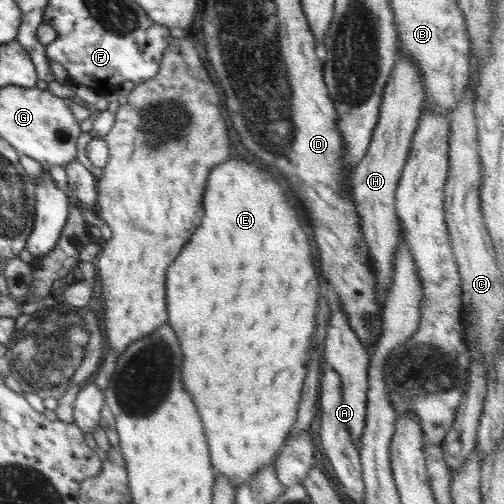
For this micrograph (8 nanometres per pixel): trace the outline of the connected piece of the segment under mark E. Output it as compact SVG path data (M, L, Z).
M230 158L230 160L226 160L224 164L220 164L220 166L216 166L212 172L210 172L210 178L208 178L208 184L206 186L206 192L204 192L204 196L201 197L201 204L204 204L204 210L202 213L202 226L194 232L194 236L190 238L190 242L182 248L182 252L178 254L178 258L170 264L168 267L168 272L166 273L165 287L166 287L166 306L167 306L167 314L168 314L168 322L170 322L170 326L174 328L174 332L176 332L176 336L178 336L178 340L180 340L180 348L182 348L182 354L184 354L184 366L182 366L182 378L184 378L184 386L186 386L186 390L192 394L192 398L194 398L194 404L196 404L196 408L198 408L198 414L200 414L200 418L202 418L202 424L204 424L204 432L206 432L206 438L209 455L211 458L211 464L216 473L222 473L222 475L226 475L236 488L242 485L242 483L246 483L254 473L258 473L260 471L260 467L264 467L264 465L270 463L272 459L277 455L279 449L282 447L288 432L293 428L293 424L297 419L298 406L300 404L300 400L302 400L301 394L304 387L304 382L306 378L306 374L308 374L308 367L306 364L310 362L310 338L312 338L312 334L314 334L314 330L316 330L316 312L318 310L318 292L320 290L320 284L318 283L318 268L316 268L316 258L314 257L314 252L312 252L312 248L310 246L310 238L304 233L302 226L300 226L300 222L298 222L298 212L296 211L296 204L291 202L291 198L288 198L288 194L282 190L282 186L276 182L276 178L272 176L272 174L268 174L268 172L264 172L264 170L260 170L260 168L256 168L256 166L252 166L252 164L248 164L246 160L242 160L242 158Z

